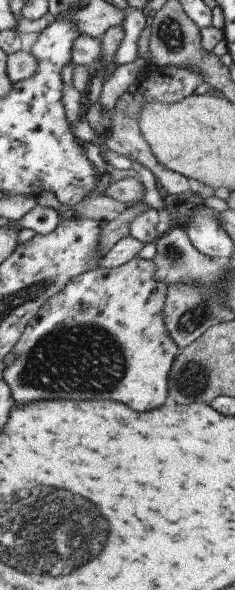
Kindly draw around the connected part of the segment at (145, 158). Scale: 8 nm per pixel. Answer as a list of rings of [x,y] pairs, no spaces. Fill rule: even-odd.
[[[160,66],[146,68],[143,70],[141,77],[128,86],[124,94],[120,96],[120,101],[114,108],[114,127],[105,135],[105,147],[130,158],[130,160],[135,160],[142,167],[150,170],[156,178],[157,185],[168,194],[181,194],[182,196],[184,192],[194,192],[196,183],[182,174],[162,167],[162,164],[158,163],[157,157],[154,157],[153,150],[150,149],[149,142],[145,140],[144,133],[141,132],[139,117],[147,101],[176,103],[194,95],[194,90],[196,88],[198,90],[198,87],[204,82],[206,82],[205,77],[191,69]]]

